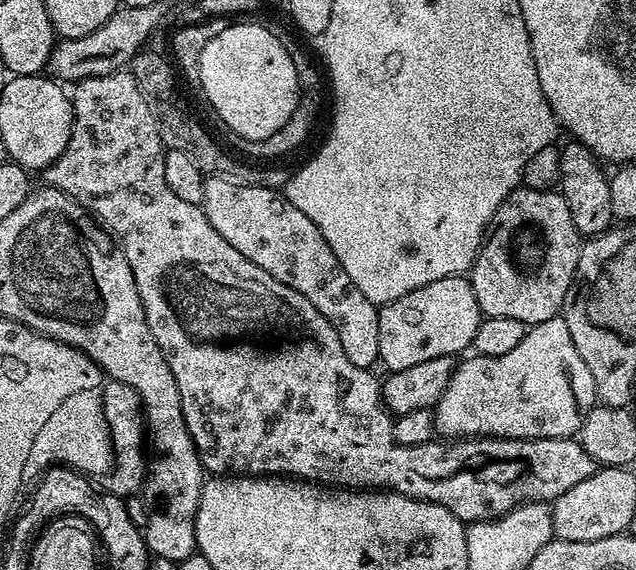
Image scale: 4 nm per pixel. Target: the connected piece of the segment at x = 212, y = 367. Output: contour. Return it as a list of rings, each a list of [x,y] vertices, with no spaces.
[[[121,71],[110,75],[94,75],[90,79],[75,82],[71,90],[72,130],[70,143],[66,143],[66,151],[54,159],[42,171],[43,184],[51,189],[58,189],[70,195],[83,209],[88,210],[109,233],[112,234],[118,248],[124,252],[124,258],[134,271],[135,282],[138,283],[138,295],[142,299],[142,307],[146,315],[146,323],[150,327],[150,335],[158,343],[166,363],[170,363],[170,371],[174,371],[174,383],[178,383],[178,391],[182,395],[182,415],[186,419],[186,427],[194,439],[194,447],[200,456],[205,470],[212,475],[283,475],[293,479],[303,479],[319,483],[325,487],[347,487],[353,491],[391,491],[413,497],[419,501],[438,503],[446,507],[459,521],[490,521],[493,517],[518,509],[530,501],[551,503],[558,495],[570,491],[582,483],[582,479],[590,479],[598,466],[590,455],[581,447],[579,440],[571,437],[558,439],[510,439],[509,437],[473,437],[471,439],[433,439],[424,445],[400,445],[392,434],[393,414],[382,400],[382,385],[376,381],[375,372],[354,367],[350,359],[346,359],[346,351],[338,339],[338,331],[306,299],[306,295],[298,295],[286,283],[278,283],[258,263],[250,263],[242,251],[234,251],[214,227],[210,227],[210,219],[206,219],[203,208],[194,203],[186,203],[166,187],[166,163],[164,155],[166,146],[159,131],[159,123],[152,114],[147,101],[132,78],[131,72]]]

